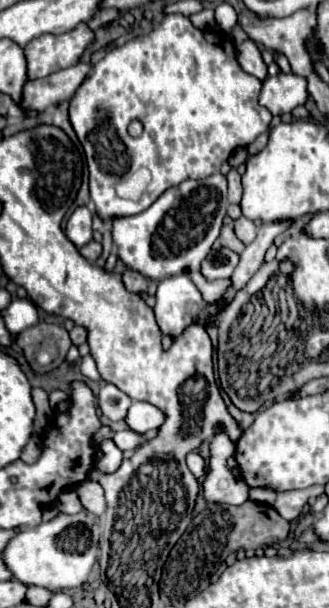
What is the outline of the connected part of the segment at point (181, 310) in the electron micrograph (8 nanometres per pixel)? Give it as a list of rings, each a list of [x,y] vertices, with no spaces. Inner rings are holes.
[[[187,273],[167,277],[157,287],[155,319],[163,335],[179,337],[189,325],[197,323],[205,301]]]

